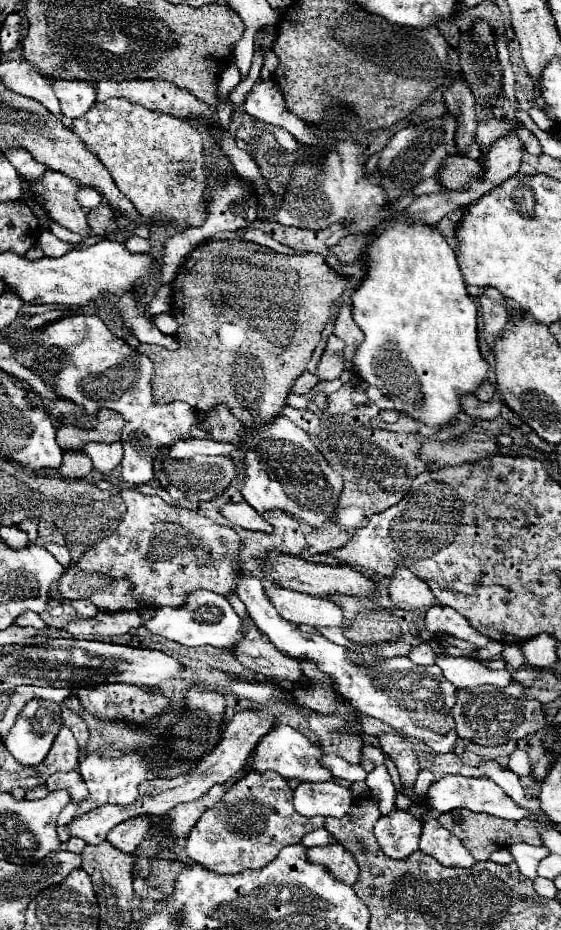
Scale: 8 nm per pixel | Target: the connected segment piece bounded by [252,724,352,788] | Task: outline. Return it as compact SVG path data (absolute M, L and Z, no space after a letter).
M280 724L280 726L276 726L274 730L270 730L264 738L260 738L260 744L256 746L256 760L254 760L252 768L254 768L254 770L260 770L260 772L264 772L264 770L274 770L274 772L278 772L280 776L284 776L286 780L290 780L290 778L296 778L296 780L300 780L300 782L326 782L326 780L334 780L334 782L338 782L338 784L344 786L344 788L350 788L352 784L350 784L348 780L336 780L336 778L332 776L332 772L322 764L322 756L324 756L324 752L320 750L320 746L312 744L312 742L310 742L304 734L300 734L298 730Z

